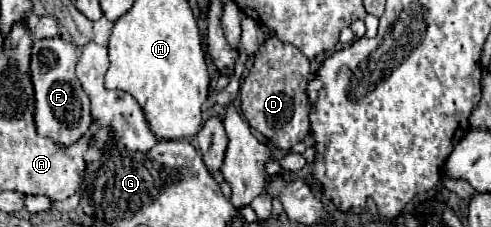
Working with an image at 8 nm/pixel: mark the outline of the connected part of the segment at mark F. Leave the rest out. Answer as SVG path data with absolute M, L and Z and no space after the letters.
M62 37L34 41L30 77L34 85L34 97L36 97L36 111L34 111L36 129L40 135L48 135L62 145L76 143L82 135L86 135L92 123L90 99L84 93L74 73L76 61L78 61L78 49L72 43L64 41Z

